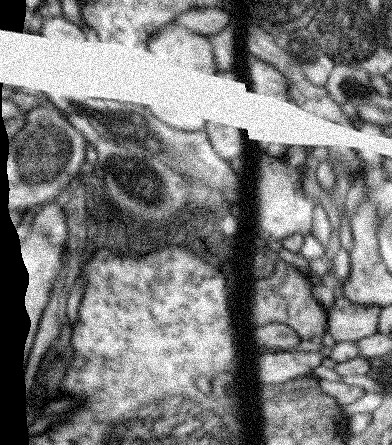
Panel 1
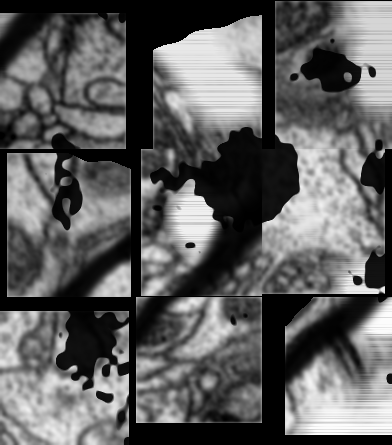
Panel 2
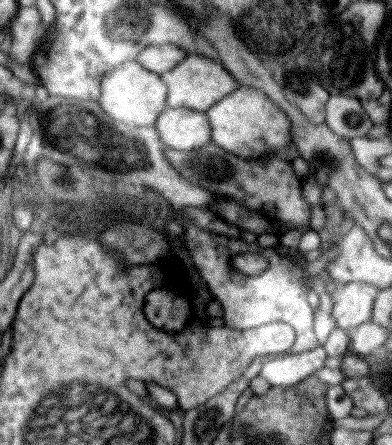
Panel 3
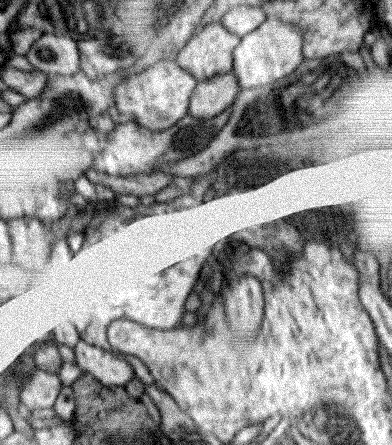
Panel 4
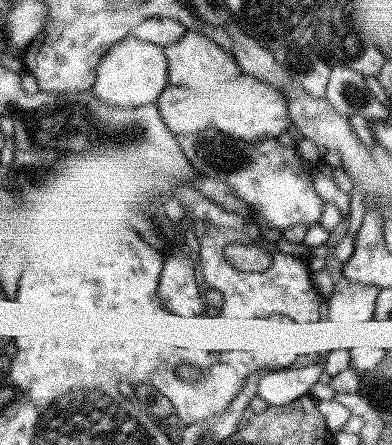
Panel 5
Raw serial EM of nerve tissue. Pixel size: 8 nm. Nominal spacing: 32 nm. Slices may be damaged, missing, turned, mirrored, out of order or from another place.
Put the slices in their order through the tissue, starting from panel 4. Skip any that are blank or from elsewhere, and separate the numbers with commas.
4, 3, 2, 5, 1

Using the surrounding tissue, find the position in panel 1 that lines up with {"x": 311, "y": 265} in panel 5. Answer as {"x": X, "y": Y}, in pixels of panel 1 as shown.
{"x": 312, "y": 280}

